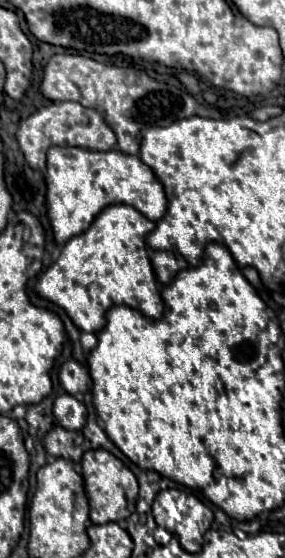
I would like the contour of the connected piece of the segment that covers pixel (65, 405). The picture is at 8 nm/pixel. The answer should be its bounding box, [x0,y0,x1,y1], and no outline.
[53,393,87,429]

